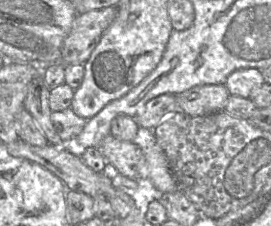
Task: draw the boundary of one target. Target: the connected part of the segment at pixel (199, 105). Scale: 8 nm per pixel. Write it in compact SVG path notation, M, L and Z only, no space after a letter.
M224 84L194 86L176 94L178 112L191 116L203 116L217 111L224 111L230 93Z

